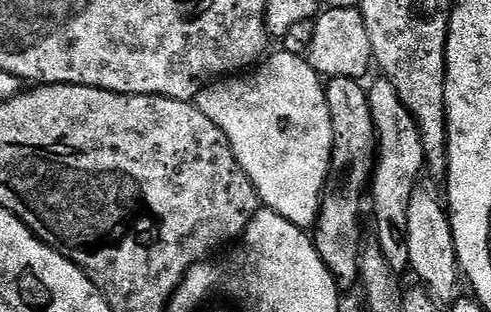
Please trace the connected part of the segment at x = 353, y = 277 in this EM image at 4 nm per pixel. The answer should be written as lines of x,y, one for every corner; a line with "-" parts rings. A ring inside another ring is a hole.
336,77
325,84
326,100
332,117
334,156
330,159
332,182
324,195
322,214
312,231
314,248
320,253
326,268
338,280
339,288
346,289
359,282
358,266
362,240
362,194
367,194
372,183
378,135
374,131
372,109
368,105
368,91
359,80

